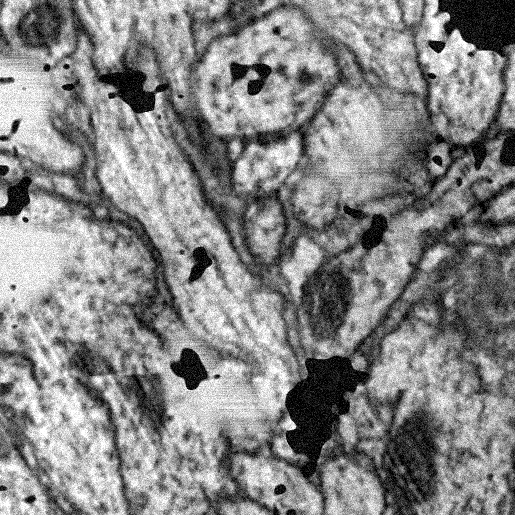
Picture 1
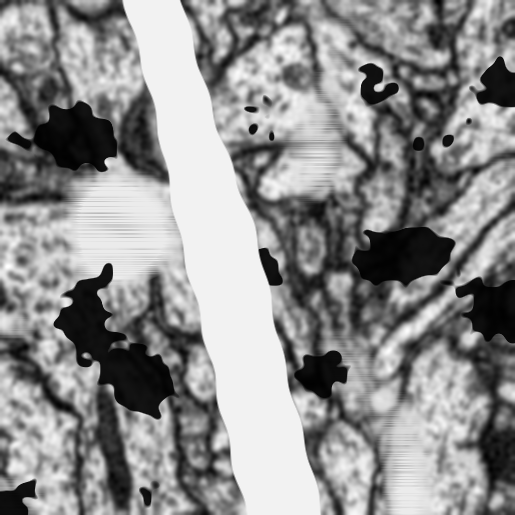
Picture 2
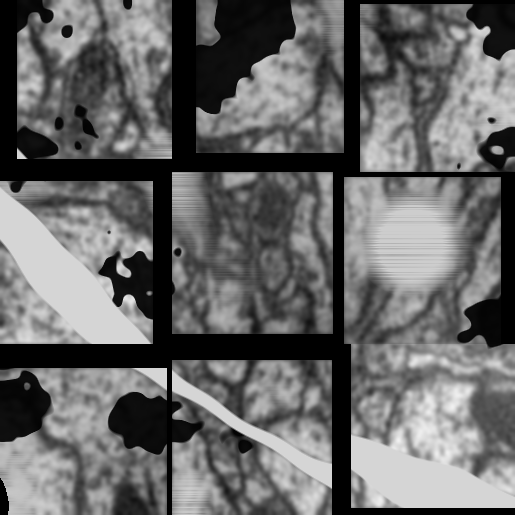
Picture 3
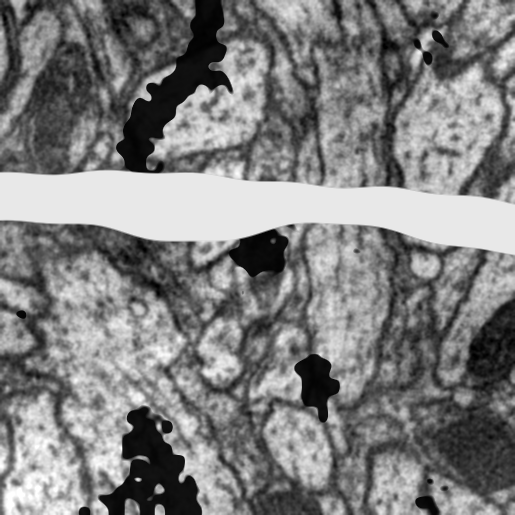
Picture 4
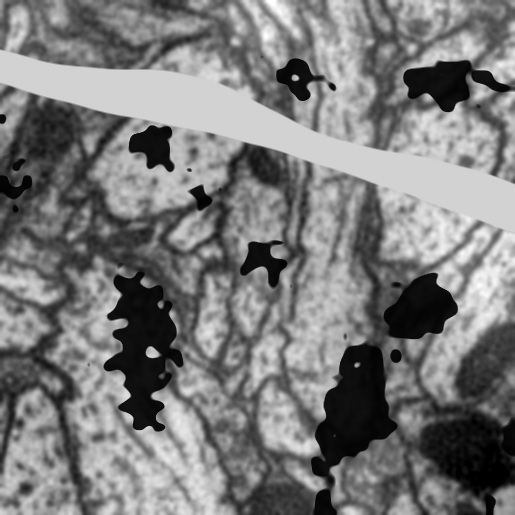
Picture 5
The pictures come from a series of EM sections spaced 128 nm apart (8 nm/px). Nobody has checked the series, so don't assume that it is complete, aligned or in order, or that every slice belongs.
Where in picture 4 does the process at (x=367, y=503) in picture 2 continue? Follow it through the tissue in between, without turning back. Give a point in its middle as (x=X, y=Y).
(x=297, y=443)

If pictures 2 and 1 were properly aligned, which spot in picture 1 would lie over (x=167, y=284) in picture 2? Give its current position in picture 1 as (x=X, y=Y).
(x=180, y=276)

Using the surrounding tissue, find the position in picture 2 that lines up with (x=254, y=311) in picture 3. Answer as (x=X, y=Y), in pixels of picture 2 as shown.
(x=282, y=330)

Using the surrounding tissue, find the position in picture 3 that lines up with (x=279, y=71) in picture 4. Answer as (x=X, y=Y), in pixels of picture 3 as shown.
(x=313, y=54)

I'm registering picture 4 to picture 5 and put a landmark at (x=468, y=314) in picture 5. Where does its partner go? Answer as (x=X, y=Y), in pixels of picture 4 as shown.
(x=471, y=311)

